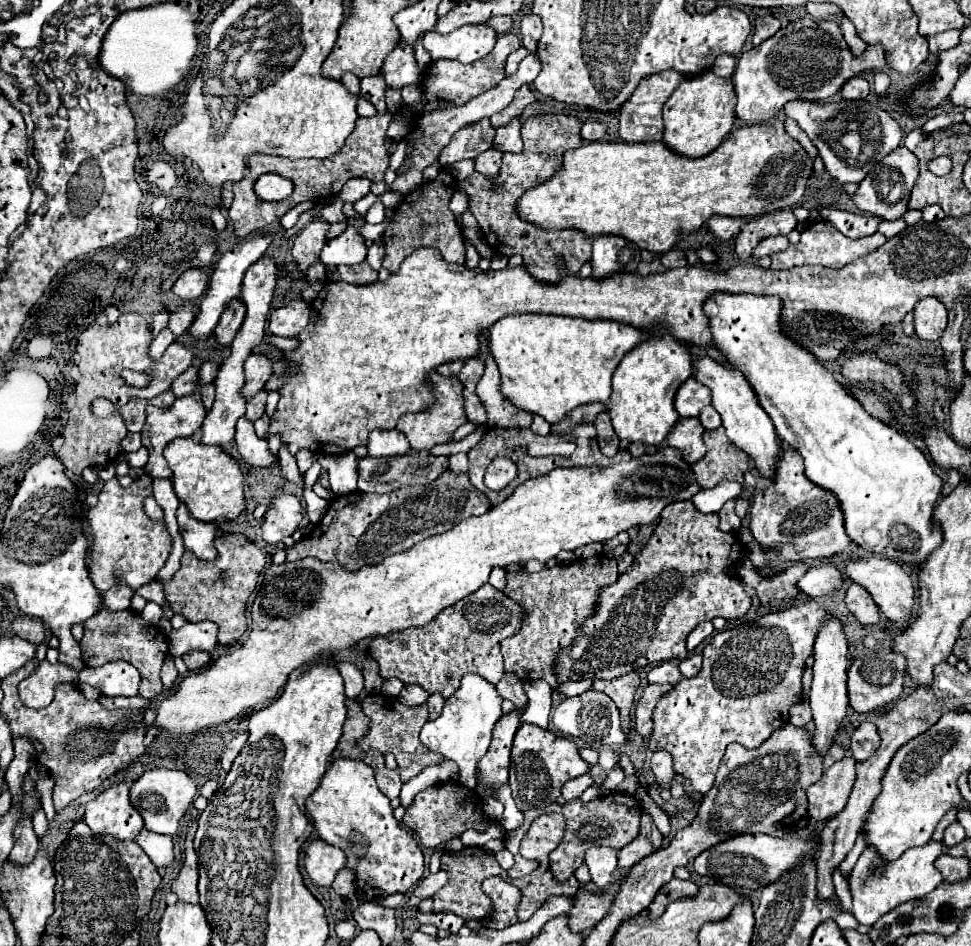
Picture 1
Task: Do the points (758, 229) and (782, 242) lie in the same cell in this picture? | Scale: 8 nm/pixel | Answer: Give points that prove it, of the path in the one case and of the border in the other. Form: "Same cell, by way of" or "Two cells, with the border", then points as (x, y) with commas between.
Two cells, with the border (751, 262), (750, 257), (752, 256), (752, 251), (757, 247), (757, 244), (761, 243), (761, 240), (764, 240), (769, 236), (787, 235)

